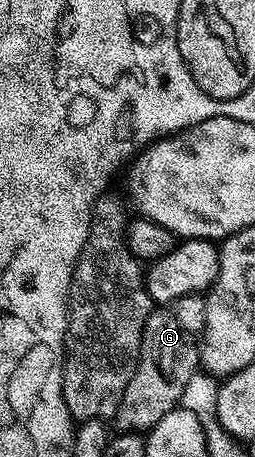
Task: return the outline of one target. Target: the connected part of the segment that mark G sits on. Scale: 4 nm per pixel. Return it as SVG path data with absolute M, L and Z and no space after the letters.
M191 293L182 299L174 299L168 305L156 305L147 319L144 321L144 334L140 344L140 358L136 364L134 375L130 383L126 383L126 391L122 395L122 403L118 403L118 411L114 418L114 424L120 431L147 431L153 429L170 411L178 408L182 393L201 368L200 363L200 338L204 332L204 297Z

